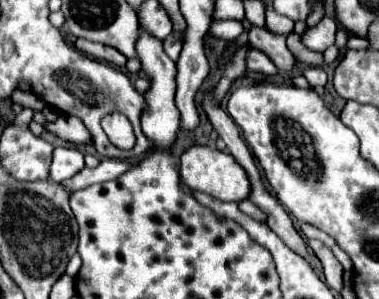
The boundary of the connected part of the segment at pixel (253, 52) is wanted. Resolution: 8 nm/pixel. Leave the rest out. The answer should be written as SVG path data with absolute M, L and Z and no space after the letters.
M250 49L250 51L248 51L246 65L248 65L248 69L260 71L260 73L264 73L264 75L276 75L276 73L278 73L276 65L272 65L272 59L270 59L266 53L258 51L258 49Z

